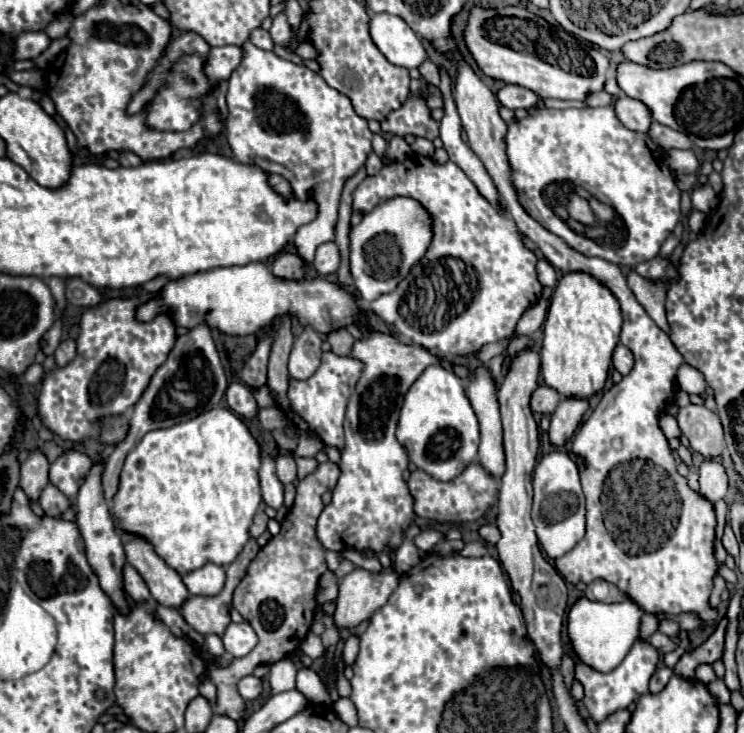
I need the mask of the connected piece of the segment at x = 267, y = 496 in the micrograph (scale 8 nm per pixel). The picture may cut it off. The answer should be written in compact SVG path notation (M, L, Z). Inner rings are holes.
M263 457L259 467L259 481L261 481L261 493L263 501L271 505L273 509L279 509L283 505L283 483L275 475L275 459Z

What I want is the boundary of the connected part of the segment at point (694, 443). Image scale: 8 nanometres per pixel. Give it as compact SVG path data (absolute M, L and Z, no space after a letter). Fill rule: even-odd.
M687 405L679 409L677 423L681 435L691 443L691 449L703 457L715 457L723 451L723 427L717 423L717 415L703 405Z

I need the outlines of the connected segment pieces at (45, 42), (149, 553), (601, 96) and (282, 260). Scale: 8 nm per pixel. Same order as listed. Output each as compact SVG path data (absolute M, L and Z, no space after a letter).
M37 31L37 33L21 33L13 43L15 43L15 59L35 59L51 45L51 39L47 37L47 33Z
M121 533L121 539L125 545L127 561L145 579L153 599L165 607L173 607L179 611L191 597L181 575L167 567L167 563L153 551L153 547L145 539L129 533Z
M599 91L599 93L591 93L591 95L587 95L583 103L587 103L589 107L607 107L609 103L613 103L613 99L611 99L609 93Z
M281 253L275 257L271 271L283 279L301 279L307 275L307 263L295 253Z

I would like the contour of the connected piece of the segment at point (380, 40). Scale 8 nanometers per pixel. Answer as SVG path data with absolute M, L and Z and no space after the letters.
M375 13L371 17L371 39L393 65L413 69L427 61L421 39L397 15Z

